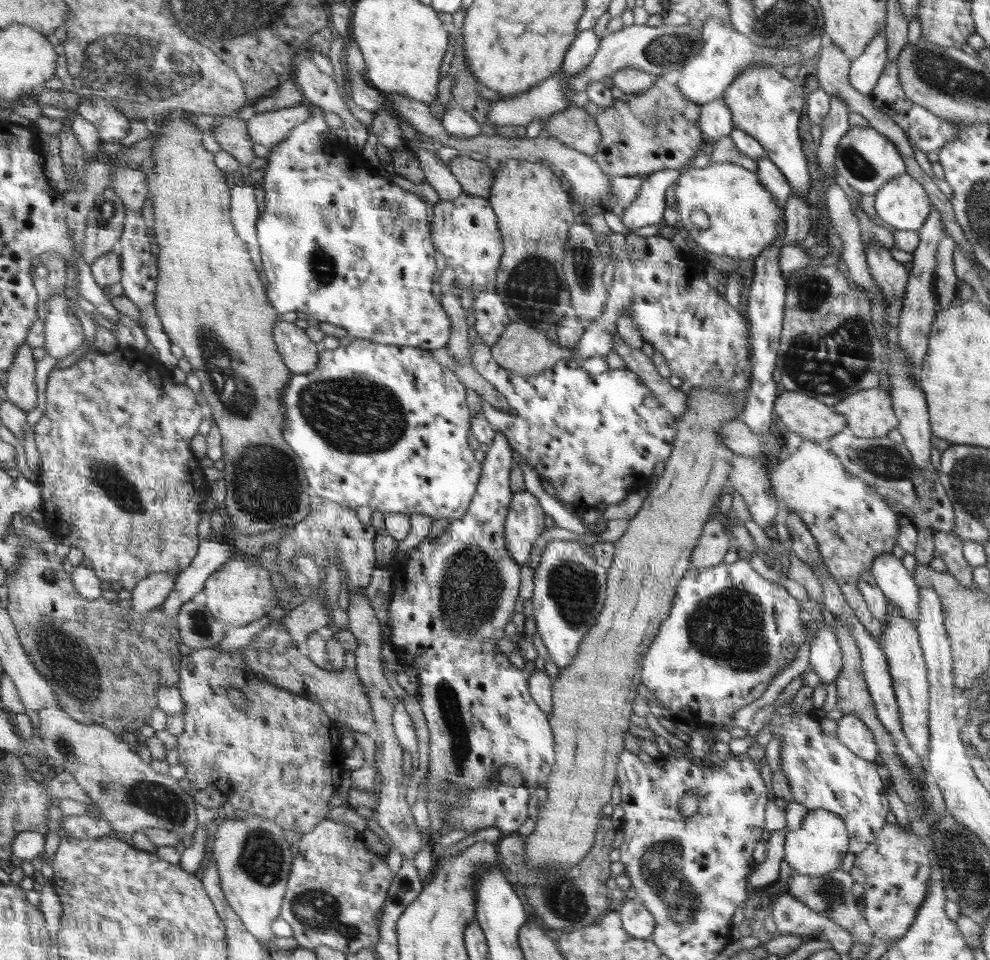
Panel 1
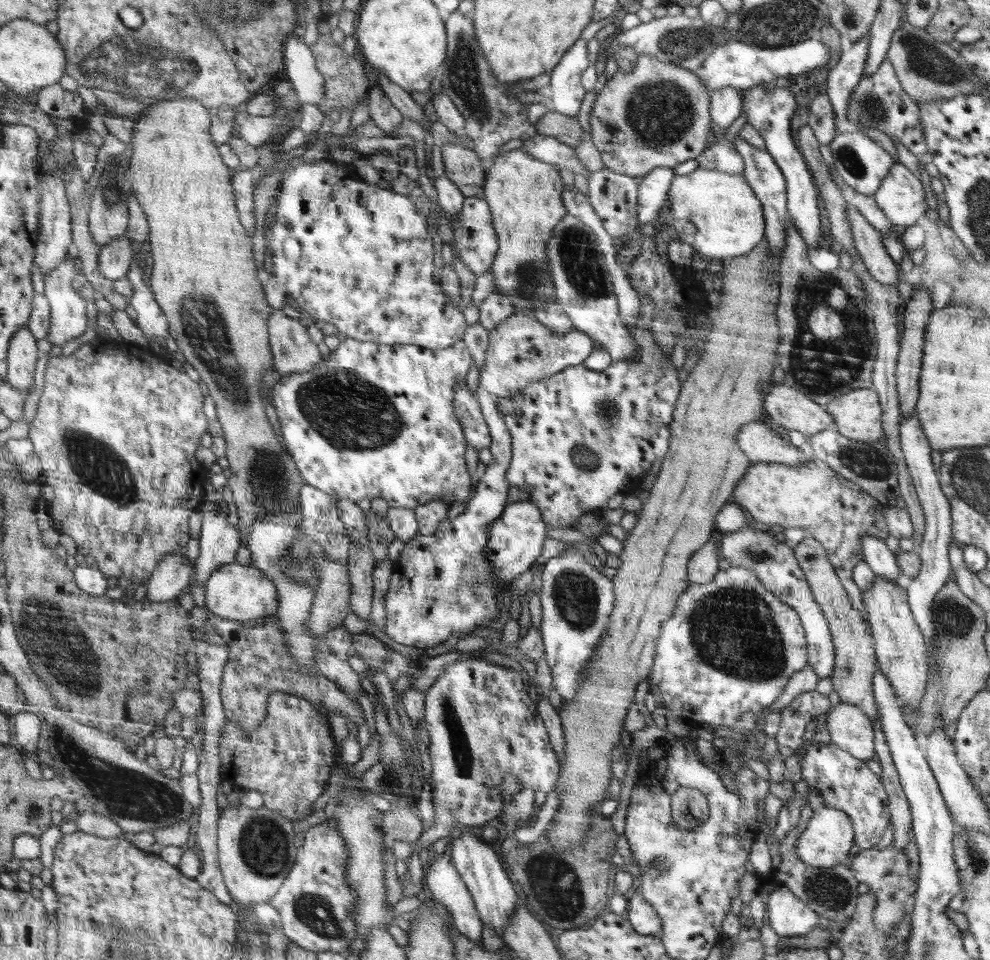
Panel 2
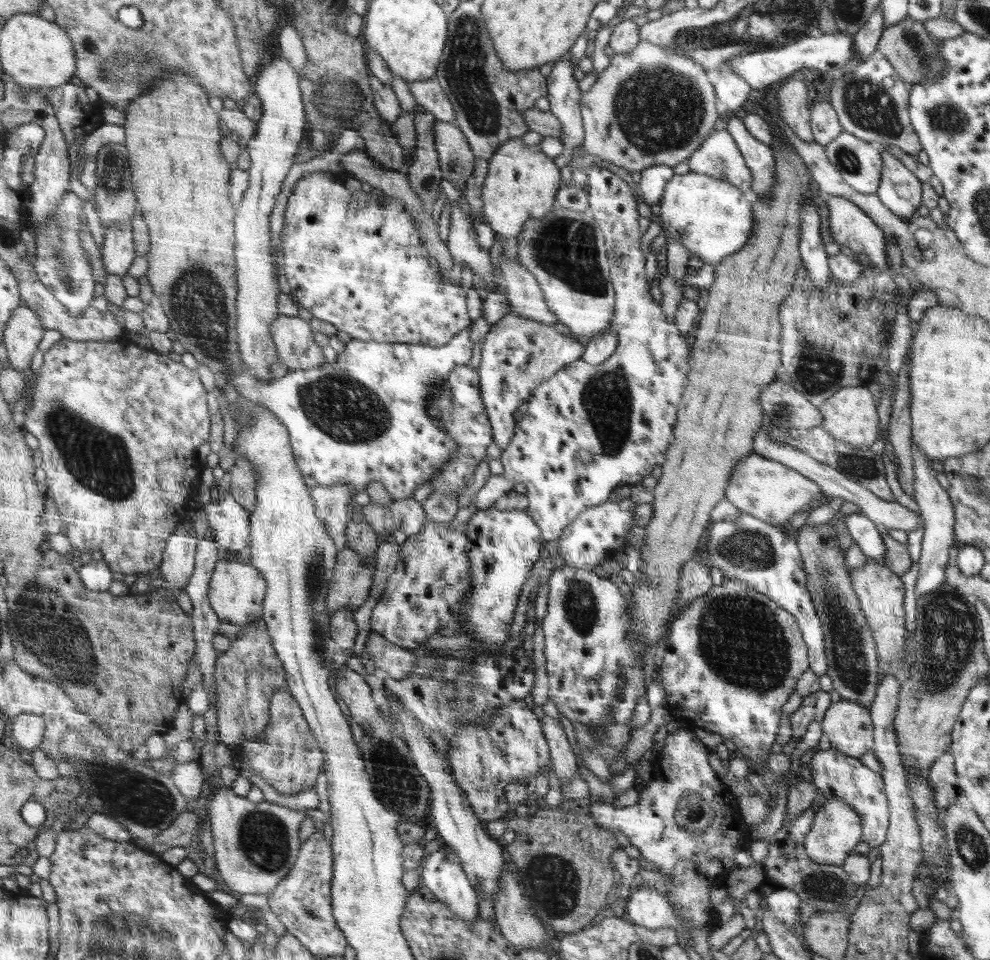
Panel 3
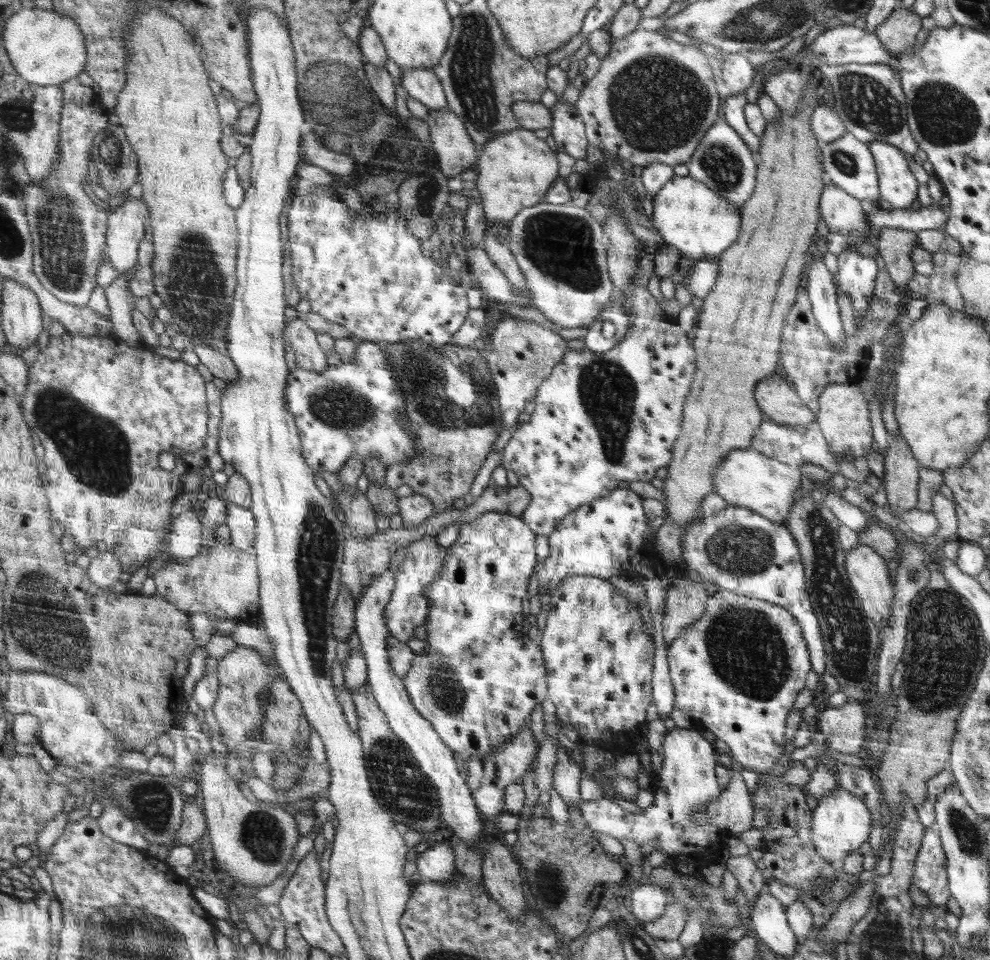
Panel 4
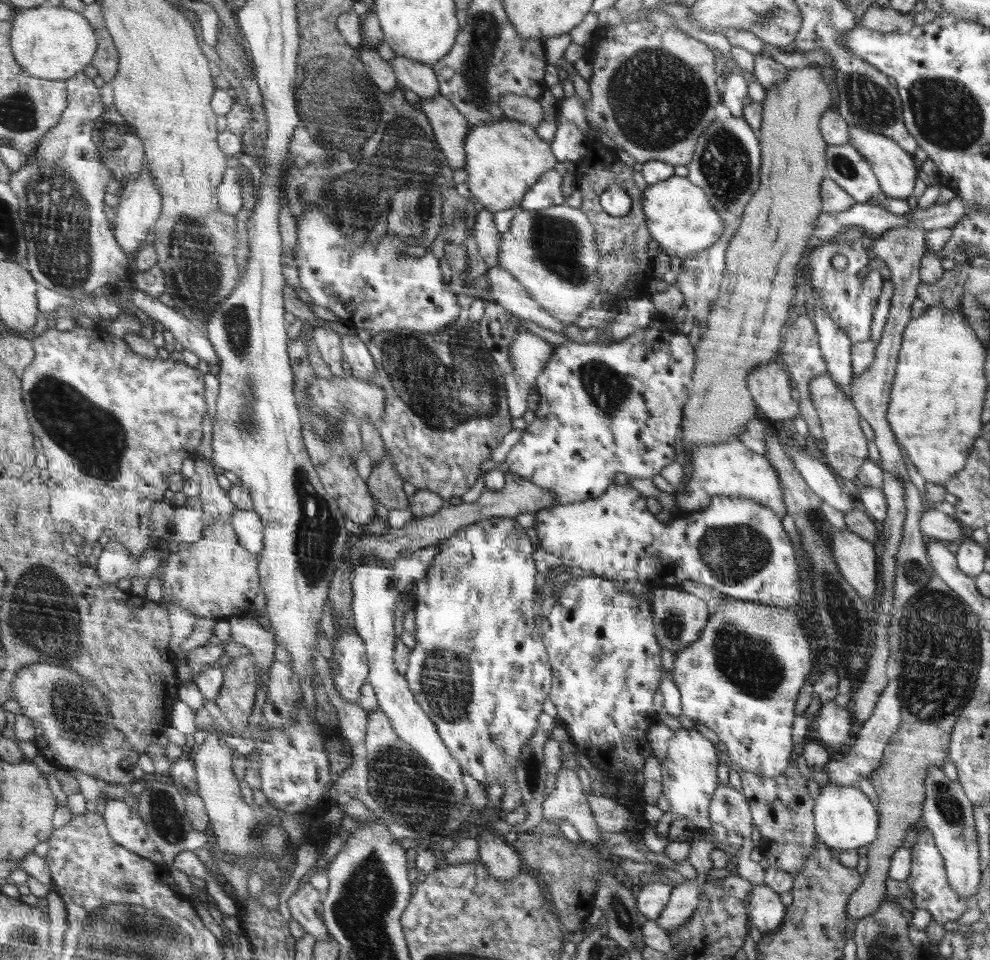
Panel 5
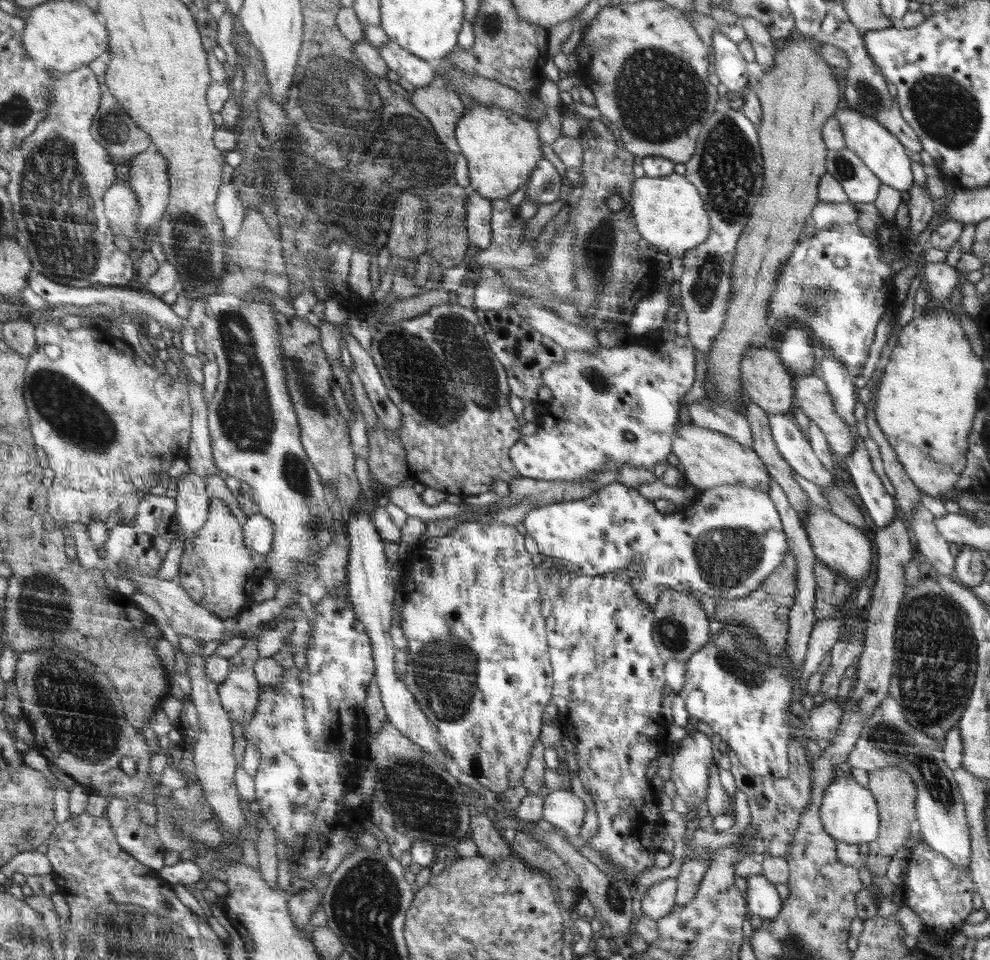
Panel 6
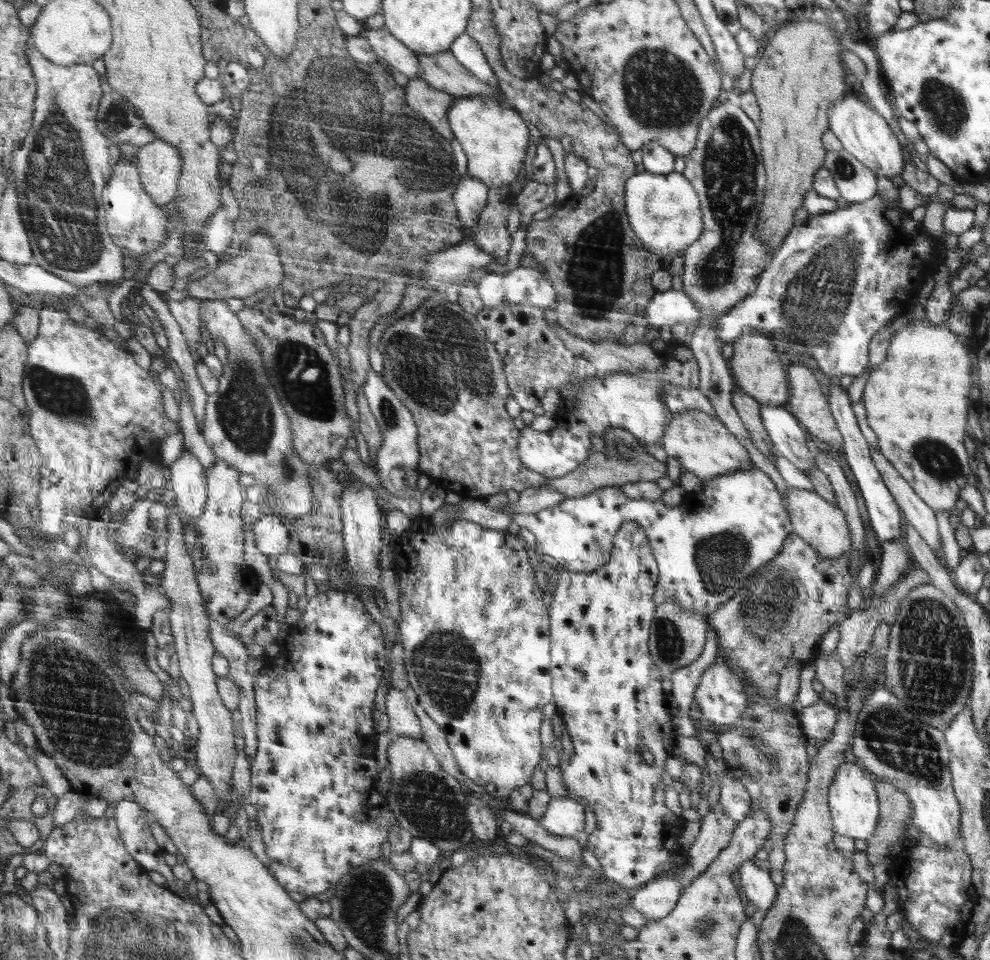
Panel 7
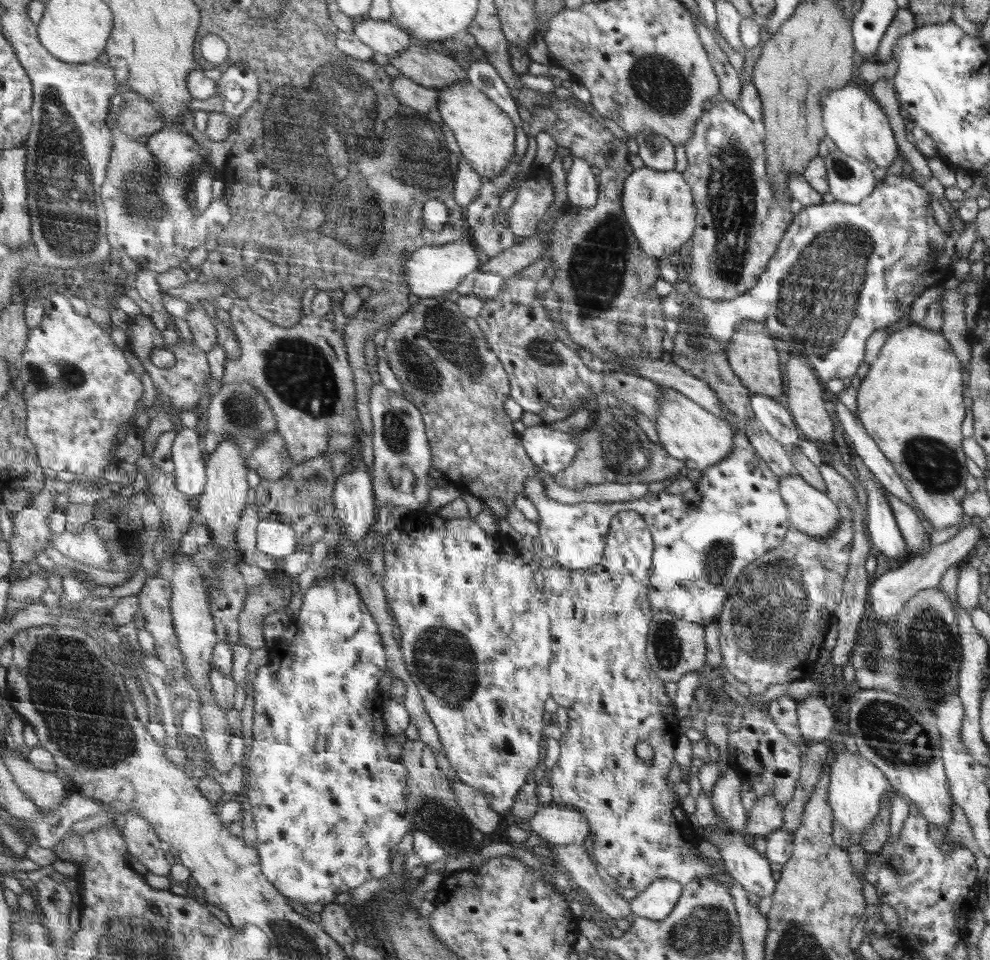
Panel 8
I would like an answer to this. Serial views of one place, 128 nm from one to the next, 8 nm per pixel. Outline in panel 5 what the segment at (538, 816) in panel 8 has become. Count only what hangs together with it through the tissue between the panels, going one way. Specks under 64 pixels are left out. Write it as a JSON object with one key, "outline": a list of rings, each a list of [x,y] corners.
{"outline":[[[561,767],[555,775],[557,787],[545,795],[543,820],[557,824],[563,820],[570,822],[580,834],[580,840],[593,845],[603,845],[602,832],[596,828],[586,796],[582,794],[577,772]]]}

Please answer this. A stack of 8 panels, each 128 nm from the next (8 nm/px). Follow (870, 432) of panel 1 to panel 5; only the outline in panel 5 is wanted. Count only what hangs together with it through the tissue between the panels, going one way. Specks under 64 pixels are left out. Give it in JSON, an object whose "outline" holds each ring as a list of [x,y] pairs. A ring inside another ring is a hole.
{"outline":[[[827,374],[812,380],[809,393],[812,394],[813,406],[816,407],[821,419],[821,429],[823,430],[821,449],[826,465],[835,472],[839,472],[842,478],[855,480],[854,474],[856,474],[860,462],[866,460],[866,454],[868,454],[866,438],[864,438],[864,433],[862,433],[858,424],[858,418],[861,417],[861,414],[857,411],[857,407],[853,405],[848,391],[841,390],[841,387]],[[838,452],[842,454],[840,460],[838,460]]]}

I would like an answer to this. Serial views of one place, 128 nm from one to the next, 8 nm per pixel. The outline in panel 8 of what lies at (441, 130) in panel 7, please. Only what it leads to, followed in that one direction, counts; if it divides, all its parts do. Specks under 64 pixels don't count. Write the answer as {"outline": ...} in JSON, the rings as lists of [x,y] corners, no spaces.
{"outline":[[[398,75],[397,78],[393,79],[393,90],[394,97],[401,104],[420,111],[439,126],[444,124],[441,112],[438,111],[438,105],[441,102],[441,90],[421,86],[420,83],[416,83],[404,75]]]}

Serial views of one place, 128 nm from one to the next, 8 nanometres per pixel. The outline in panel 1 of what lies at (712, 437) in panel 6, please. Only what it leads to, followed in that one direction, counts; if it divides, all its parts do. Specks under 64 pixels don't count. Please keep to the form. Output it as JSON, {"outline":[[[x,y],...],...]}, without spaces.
{"outline":[[[810,439],[802,440],[796,453],[781,457],[773,473],[769,474],[769,484],[779,508],[797,514],[809,527],[824,565],[854,615],[874,640],[880,640],[884,628],[873,618],[858,582],[862,574],[871,574],[874,561],[880,554],[892,554],[901,528],[896,512],[888,508],[886,500],[873,486],[846,472],[834,452],[822,449],[818,442]]]}

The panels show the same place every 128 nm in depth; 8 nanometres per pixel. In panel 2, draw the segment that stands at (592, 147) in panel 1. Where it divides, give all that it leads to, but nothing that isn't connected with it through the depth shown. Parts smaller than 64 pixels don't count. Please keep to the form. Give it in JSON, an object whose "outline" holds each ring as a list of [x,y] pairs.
{"outline":[[[555,111],[542,116],[535,126],[540,135],[556,138],[572,148],[576,148],[584,138],[583,128],[577,117],[568,117]]]}

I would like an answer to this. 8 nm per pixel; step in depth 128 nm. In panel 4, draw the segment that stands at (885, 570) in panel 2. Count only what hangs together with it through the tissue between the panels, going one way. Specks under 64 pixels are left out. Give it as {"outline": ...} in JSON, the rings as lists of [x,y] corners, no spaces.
{"outline":[[[826,490],[823,504],[837,515],[840,524],[844,524],[845,527],[856,531],[858,534],[865,531],[866,525],[872,521],[868,514],[863,512],[859,506],[850,504],[837,492]]]}

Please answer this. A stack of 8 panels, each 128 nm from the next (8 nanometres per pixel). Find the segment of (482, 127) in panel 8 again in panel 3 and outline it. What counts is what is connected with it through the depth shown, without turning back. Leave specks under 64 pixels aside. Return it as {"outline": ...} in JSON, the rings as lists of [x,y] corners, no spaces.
{"outline":[[[514,139],[497,150],[489,162],[488,176],[481,190],[481,197],[486,224],[495,230],[497,240],[502,243],[502,257],[519,262],[516,238],[523,224],[531,218],[546,218],[554,210],[555,196],[560,184],[560,170],[554,166],[552,158],[542,154],[538,145],[527,146],[522,139]]]}

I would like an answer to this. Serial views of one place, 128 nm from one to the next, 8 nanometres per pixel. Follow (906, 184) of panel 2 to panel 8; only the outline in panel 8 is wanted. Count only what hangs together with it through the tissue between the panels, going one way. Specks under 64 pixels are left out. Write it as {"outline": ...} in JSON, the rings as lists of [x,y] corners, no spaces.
{"outline":[[[851,83],[850,86],[842,86],[826,93],[822,98],[822,115],[829,138],[842,153],[873,169],[886,169],[896,158],[898,146],[892,124],[885,112],[870,98],[870,94],[860,86]]]}

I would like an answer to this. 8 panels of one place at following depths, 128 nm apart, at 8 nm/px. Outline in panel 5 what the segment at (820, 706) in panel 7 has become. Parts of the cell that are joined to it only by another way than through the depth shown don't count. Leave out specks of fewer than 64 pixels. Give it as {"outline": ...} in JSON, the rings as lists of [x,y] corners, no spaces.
{"outline":[[[834,701],[822,705],[813,721],[812,728],[826,746],[840,748],[846,740],[854,740],[852,734],[853,715],[848,708],[838,706]]]}

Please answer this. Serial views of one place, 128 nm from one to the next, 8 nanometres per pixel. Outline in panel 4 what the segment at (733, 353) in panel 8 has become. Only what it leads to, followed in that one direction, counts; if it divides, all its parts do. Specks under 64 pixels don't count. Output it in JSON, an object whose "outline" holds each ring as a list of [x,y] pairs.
{"outline":[[[781,372],[770,374],[758,381],[754,394],[758,406],[762,407],[770,421],[791,427],[804,425],[808,428],[812,428],[816,422],[816,414],[801,401],[797,392],[786,384]]]}

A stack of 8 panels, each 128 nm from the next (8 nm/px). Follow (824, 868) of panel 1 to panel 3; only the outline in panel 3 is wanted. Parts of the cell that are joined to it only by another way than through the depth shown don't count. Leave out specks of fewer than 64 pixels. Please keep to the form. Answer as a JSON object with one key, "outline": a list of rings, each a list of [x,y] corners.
{"outline":[[[827,799],[815,812],[810,832],[804,838],[806,854],[820,864],[841,865],[864,834],[861,818],[852,805],[840,799]]]}

